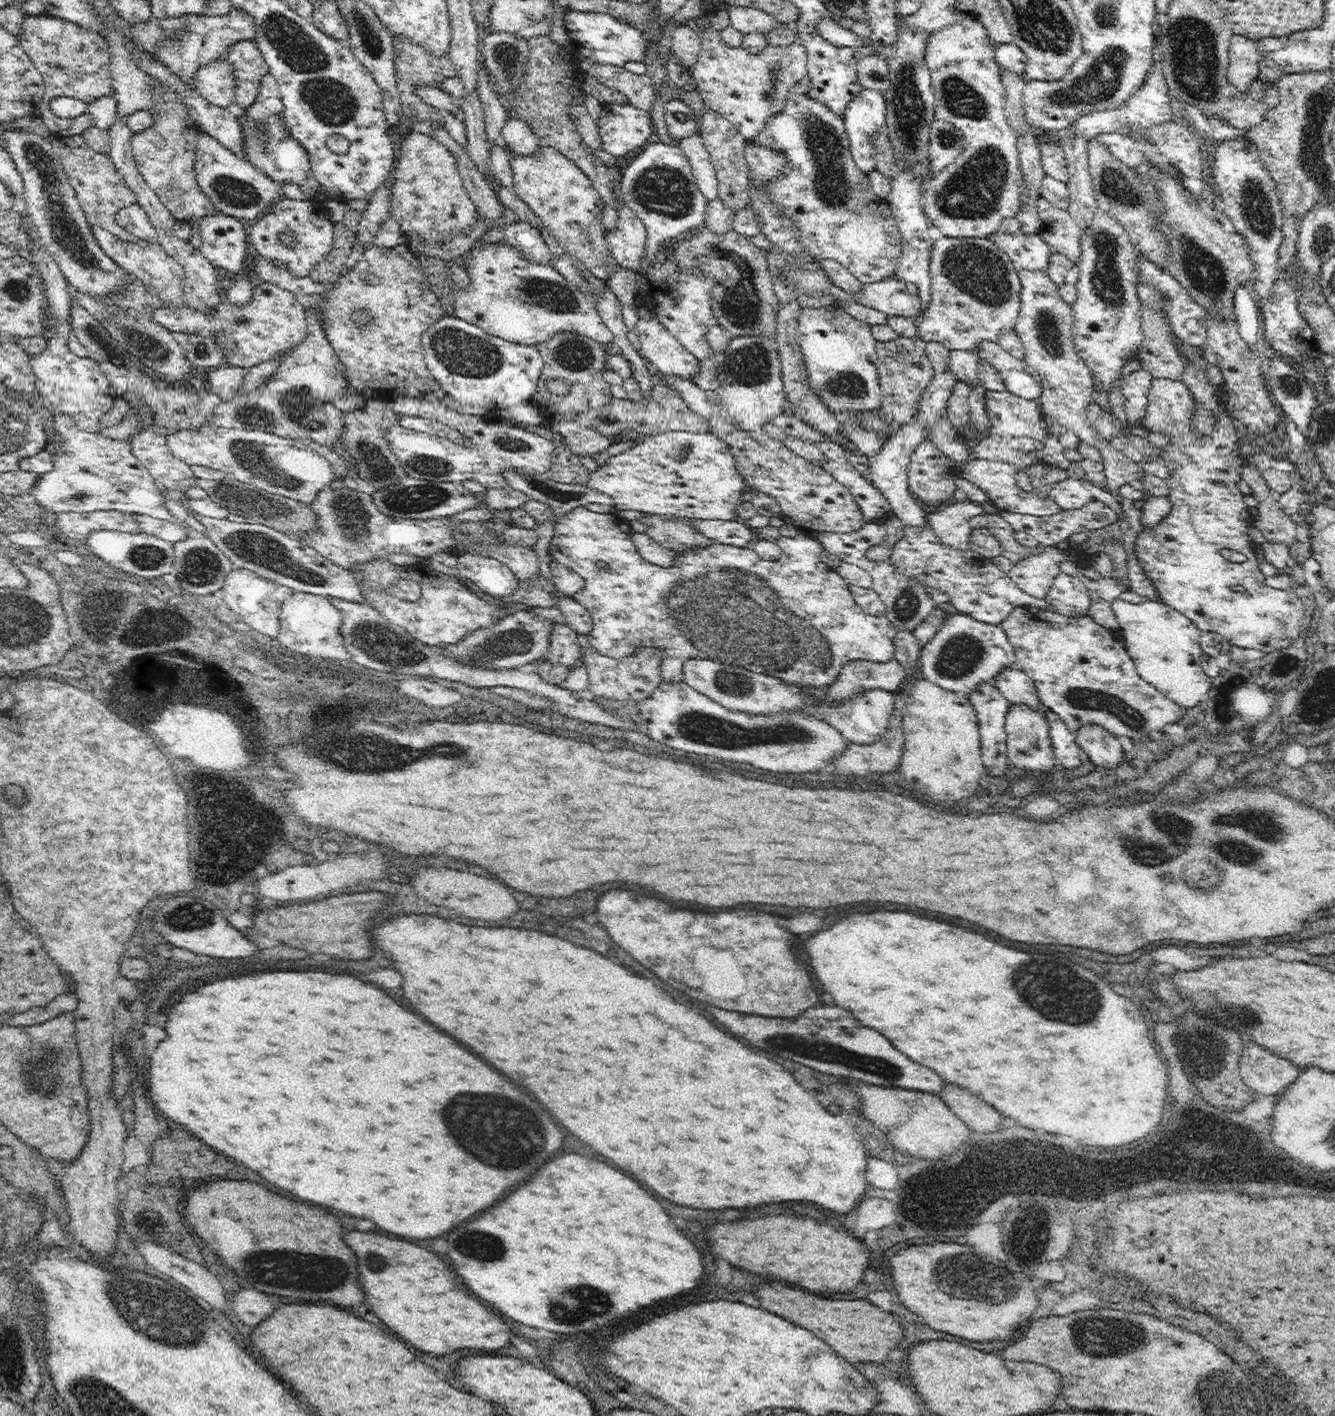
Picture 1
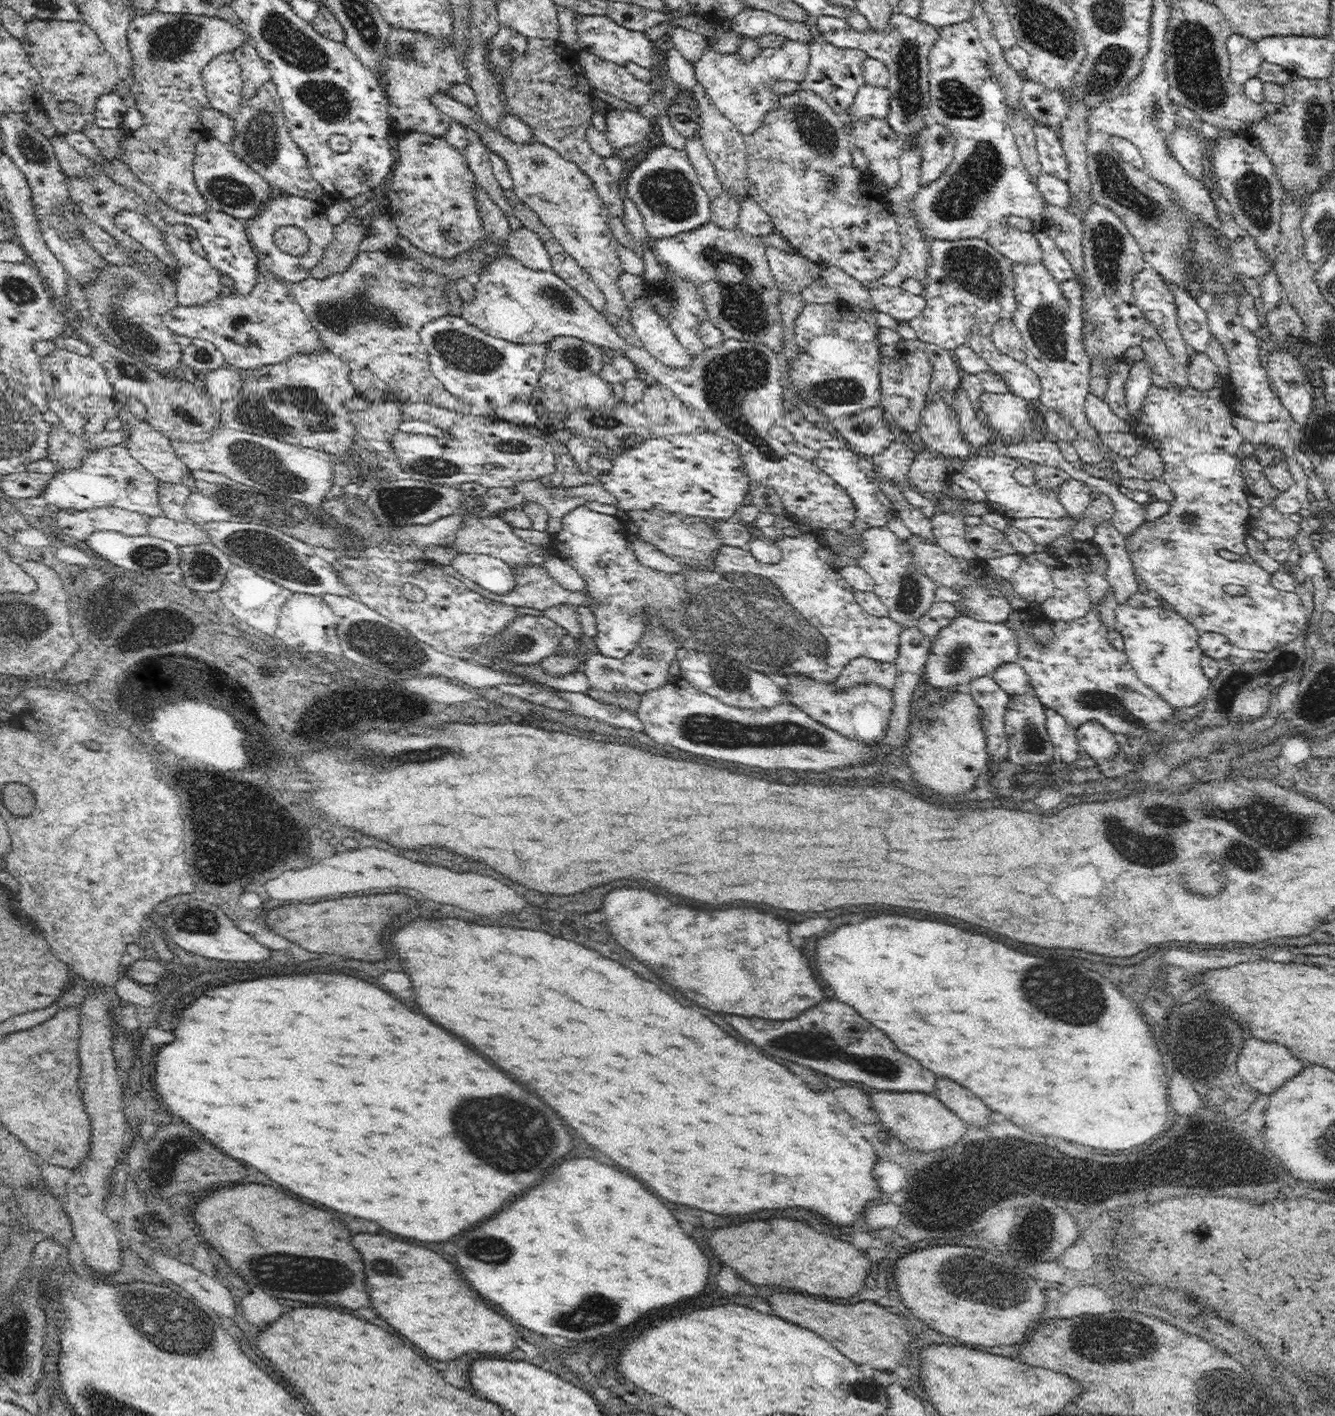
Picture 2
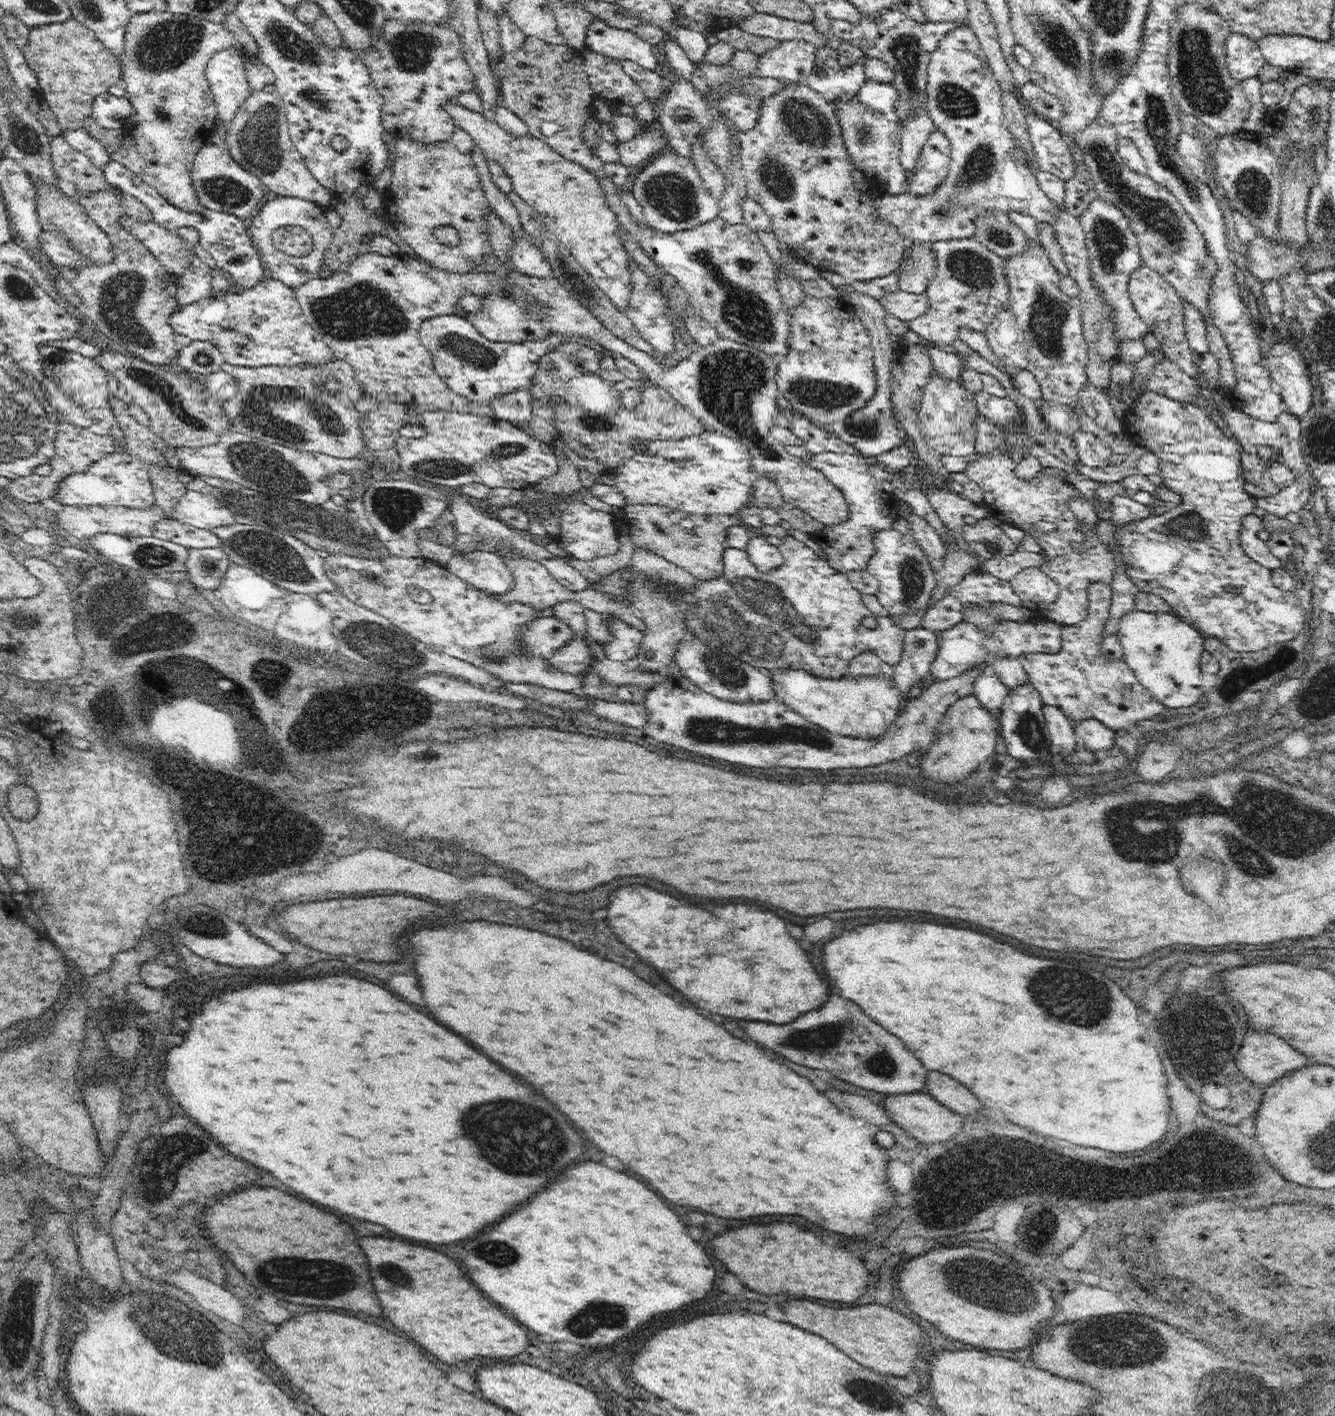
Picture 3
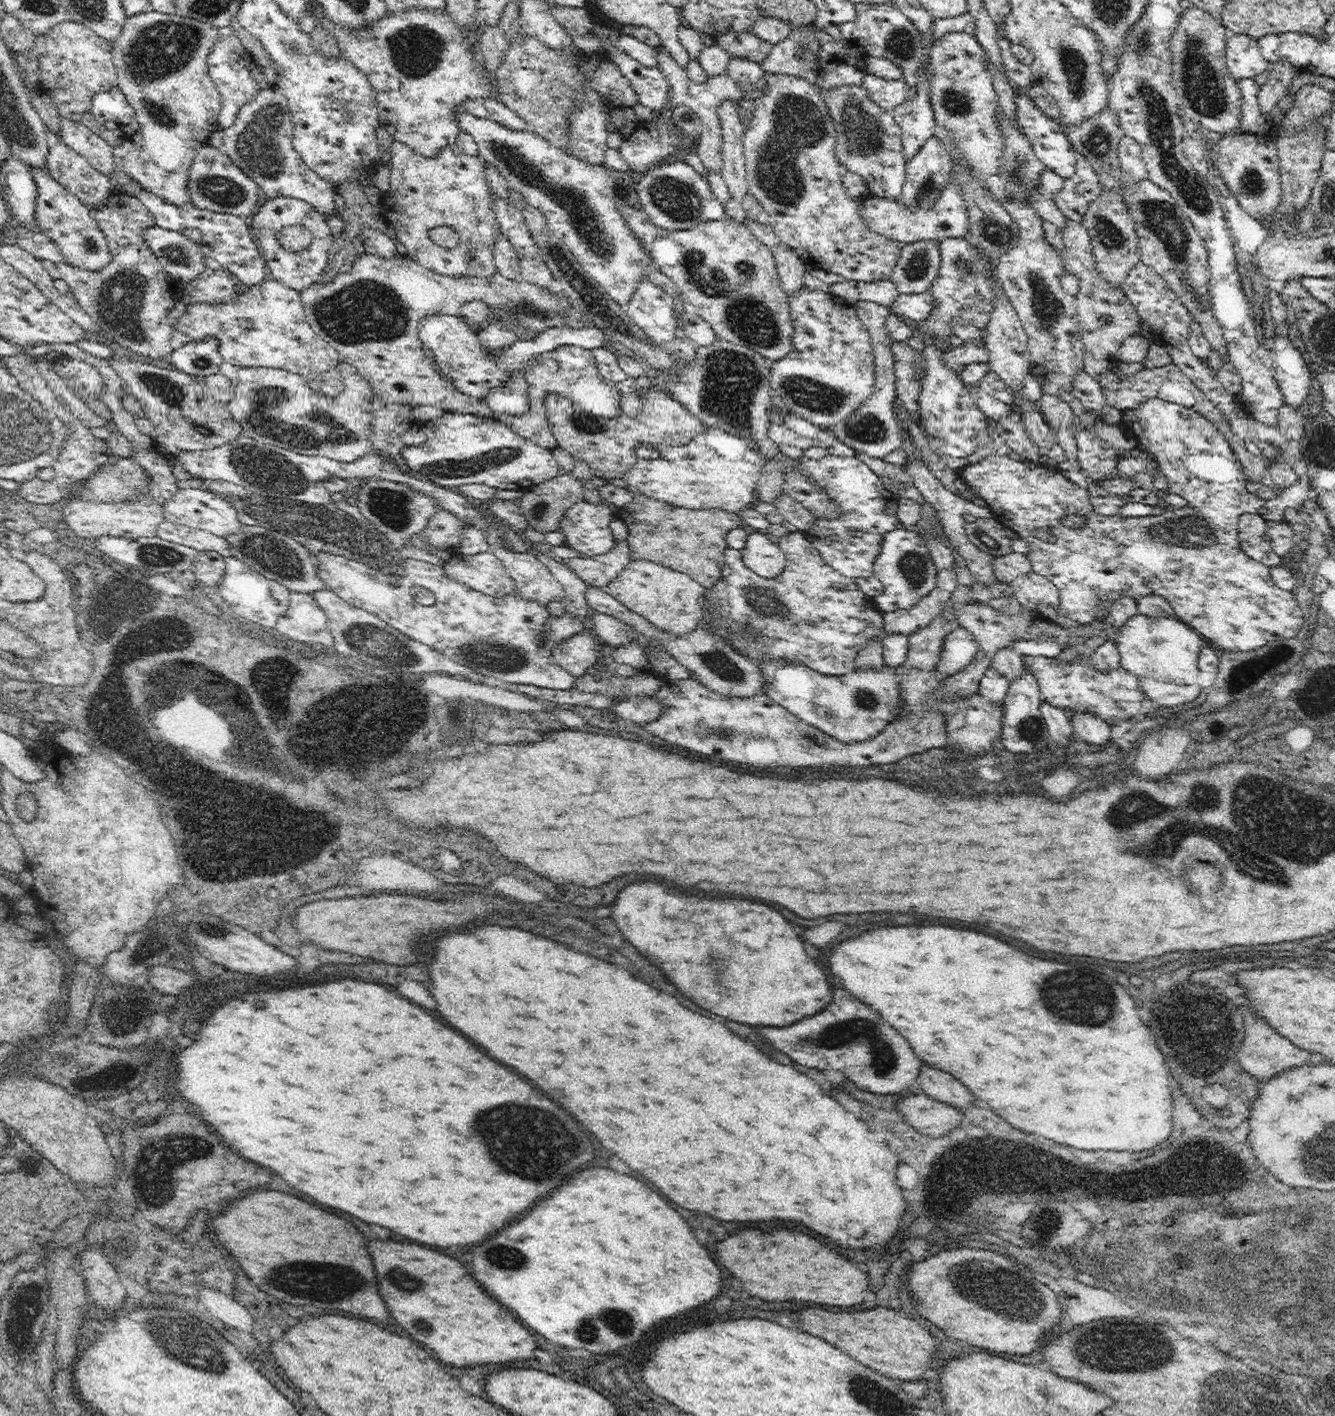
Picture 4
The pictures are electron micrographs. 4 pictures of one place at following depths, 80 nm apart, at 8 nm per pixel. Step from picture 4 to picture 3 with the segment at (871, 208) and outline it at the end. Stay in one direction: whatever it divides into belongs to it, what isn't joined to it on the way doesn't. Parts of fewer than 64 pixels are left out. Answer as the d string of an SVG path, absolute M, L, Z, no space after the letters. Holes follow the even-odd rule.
M971 27L950 31L936 46L927 66L927 101L925 106L938 130L949 140L951 149L951 169L946 181L930 198L913 198L903 193L900 196L885 195L874 198L871 203L872 217L888 225L906 242L935 244L939 240L952 238L972 238L974 216L978 208L997 208L1008 211L1023 210L1037 218L1039 222L1054 225L1062 212L1039 186L1035 173L1025 168L1013 156L1013 136L1002 123L1003 110L1000 100L1000 85L989 67L988 59Z

